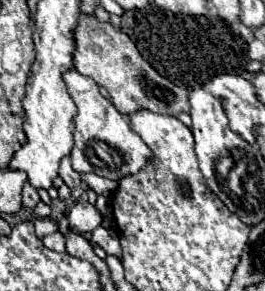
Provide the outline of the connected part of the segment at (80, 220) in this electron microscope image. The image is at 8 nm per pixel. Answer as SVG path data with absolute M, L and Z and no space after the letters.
M77 202L67 212L67 220L69 220L69 228L75 234L85 234L85 232L95 230L101 224L101 214L89 202Z

